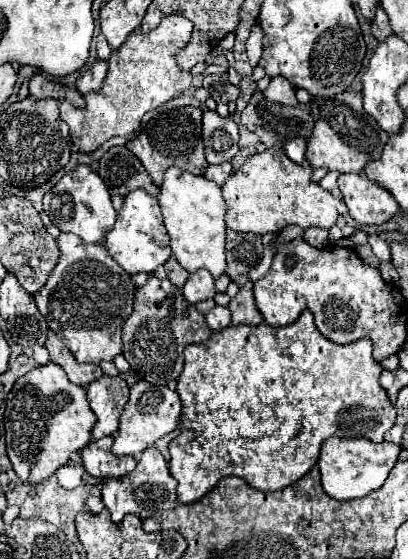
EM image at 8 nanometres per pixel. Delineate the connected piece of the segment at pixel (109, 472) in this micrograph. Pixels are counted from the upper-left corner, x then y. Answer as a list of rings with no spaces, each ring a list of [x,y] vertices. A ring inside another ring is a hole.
[[[110,436],[92,440],[82,450],[82,464],[84,464],[86,472],[98,480],[122,478],[136,468],[136,460],[132,456],[118,458],[112,454],[112,450],[110,450],[112,442],[114,442],[114,438],[110,438]]]

